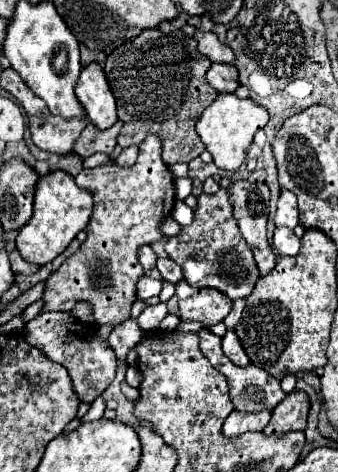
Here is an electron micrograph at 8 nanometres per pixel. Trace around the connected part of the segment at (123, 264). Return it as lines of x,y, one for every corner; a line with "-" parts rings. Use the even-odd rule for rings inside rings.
148,137
140,145
138,161
132,167
118,167
116,163
100,165
94,169
82,169
76,175
76,183
82,189
92,191
94,197
94,213
86,225
86,241
80,245
80,249
70,255
46,281
46,291
44,291
44,311
70,311
74,301
88,301
92,303
94,309
94,319
96,323
120,323
130,317
130,305
136,299
136,281
144,273
142,265
138,261
138,247
156,243
164,237
160,231
162,221
172,215
174,201
176,201
176,189
174,189
174,177
164,165
160,157
160,139
158,137

